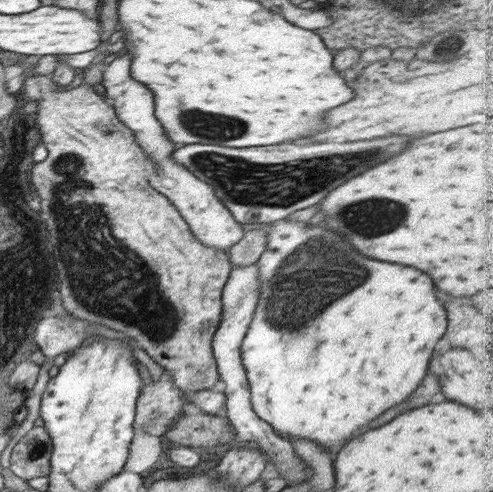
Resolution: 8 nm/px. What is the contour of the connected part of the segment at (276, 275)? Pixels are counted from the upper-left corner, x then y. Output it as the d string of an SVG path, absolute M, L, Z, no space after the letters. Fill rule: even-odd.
M285 218L272 223L268 230L269 243L262 256L256 262L259 264L261 297L257 302L254 316L241 346L241 359L246 369L246 376L250 386L251 404L254 413L264 422L270 424L276 435L282 438L288 436L292 437L292 439L314 441L314 443L318 443L320 447L324 448L324 451L329 452L330 449L334 450L332 447L336 446L336 444L346 444L350 438L354 438L354 432L364 428L368 422L376 420L388 408L392 408L392 406L396 406L396 404L400 404L400 402L410 398L410 394L420 386L420 382L424 380L424 376L428 372L428 364L430 364L430 358L433 356L432 352L434 352L436 342L446 332L446 312L444 312L442 304L438 302L438 298L434 294L432 278L428 278L424 272L420 272L416 268L408 268L408 266L402 266L402 264L386 264L386 262L378 262L378 260L370 260L366 256L360 256L352 246L348 246L348 242L344 242L340 236L334 236L334 232L330 232L324 226L311 226L307 225L307 223L302 224L302 222L294 222L292 224L291 221ZM296 250L300 252L299 262L306 263L300 266L301 271L296 270L293 272L293 260L290 254L294 254Z

